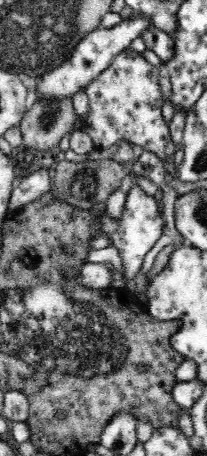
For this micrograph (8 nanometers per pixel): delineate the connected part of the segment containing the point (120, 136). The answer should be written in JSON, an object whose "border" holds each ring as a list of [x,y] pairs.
{"border":[[[126,48],[113,58],[112,66],[87,88],[89,111],[84,128],[97,149],[120,147],[125,142],[152,152],[160,161],[166,160],[166,149],[172,146],[168,122],[162,114],[164,74],[152,66],[140,52]]]}

